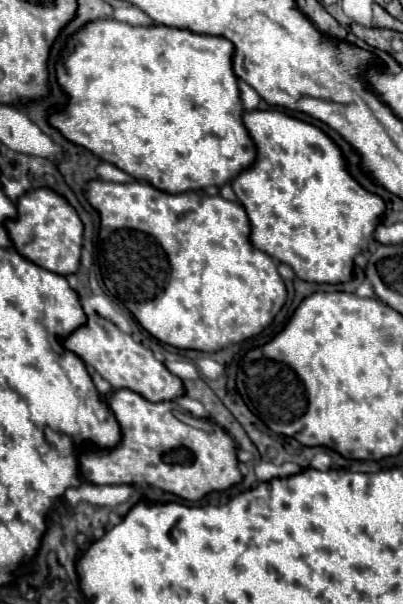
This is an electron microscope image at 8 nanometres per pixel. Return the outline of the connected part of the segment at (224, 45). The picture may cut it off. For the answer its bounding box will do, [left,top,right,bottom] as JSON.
[49,18,257,194]

